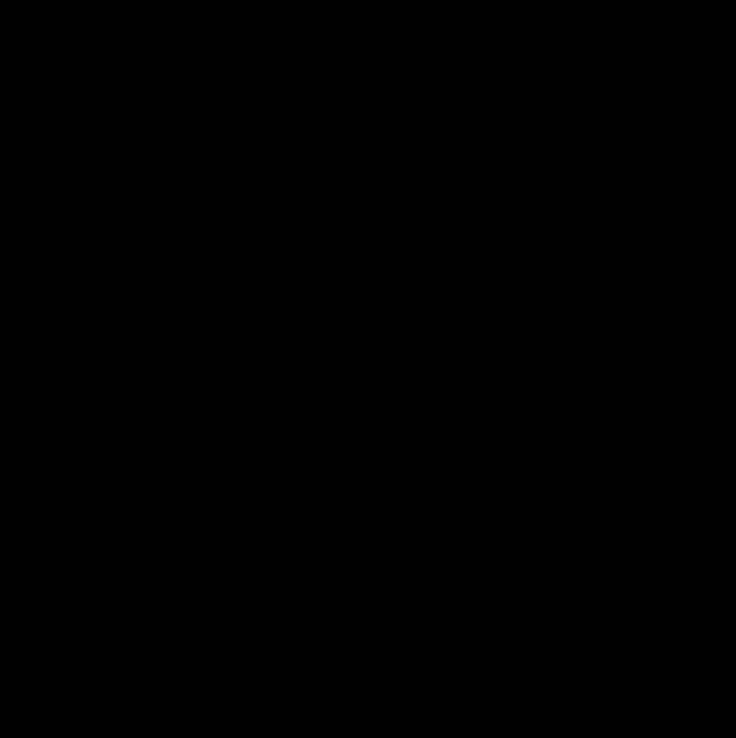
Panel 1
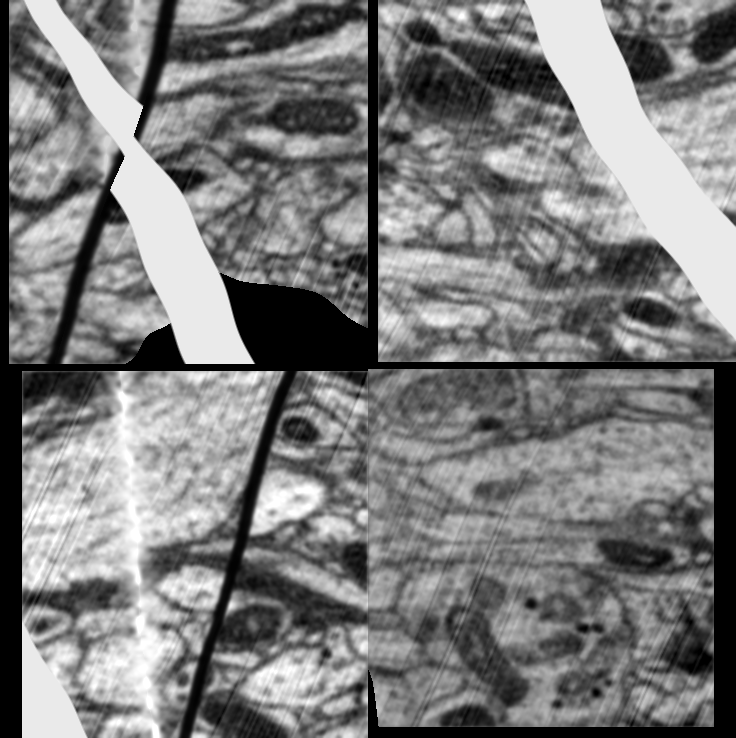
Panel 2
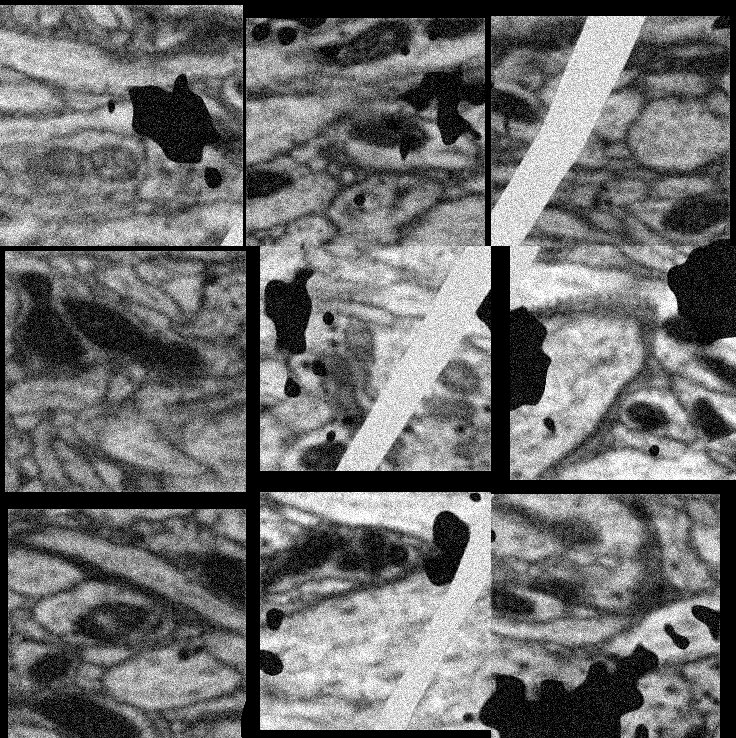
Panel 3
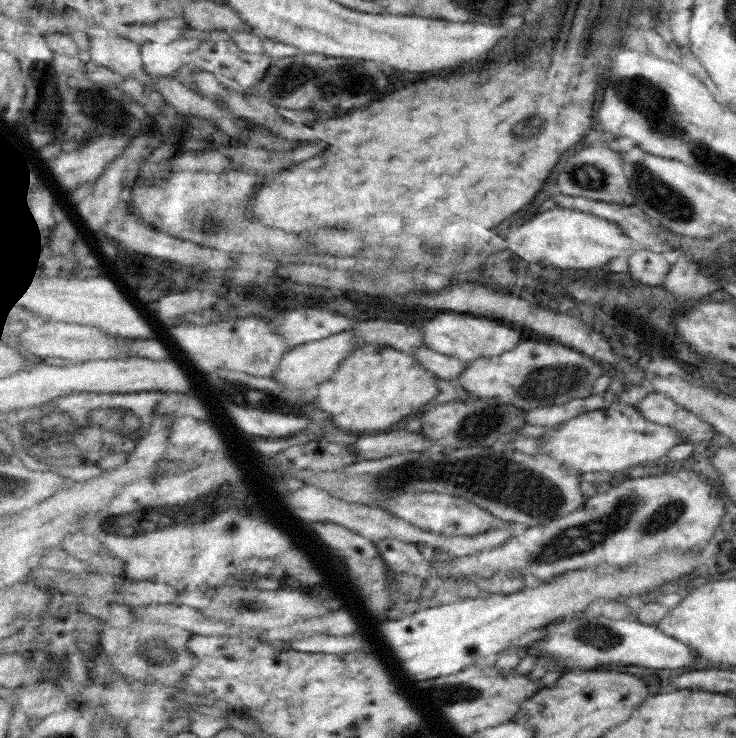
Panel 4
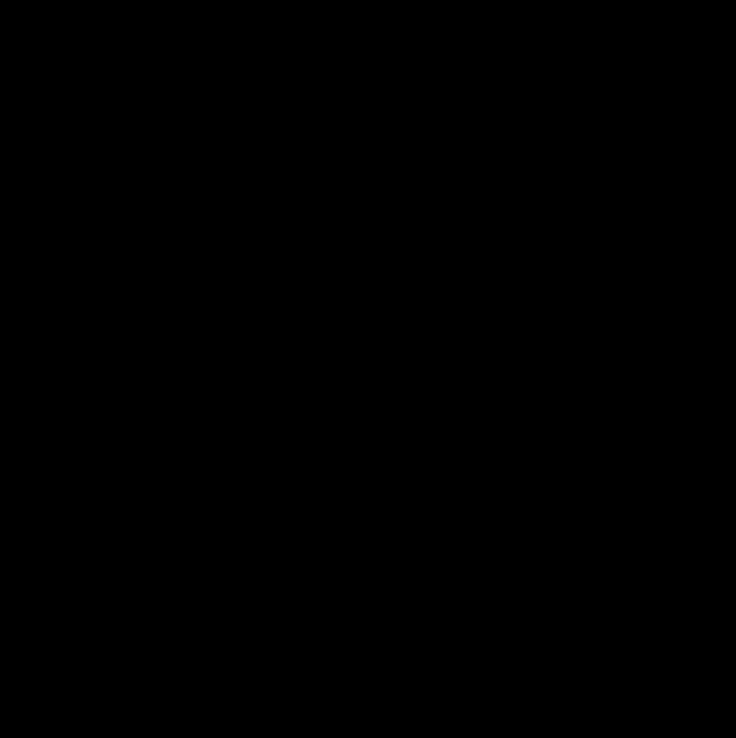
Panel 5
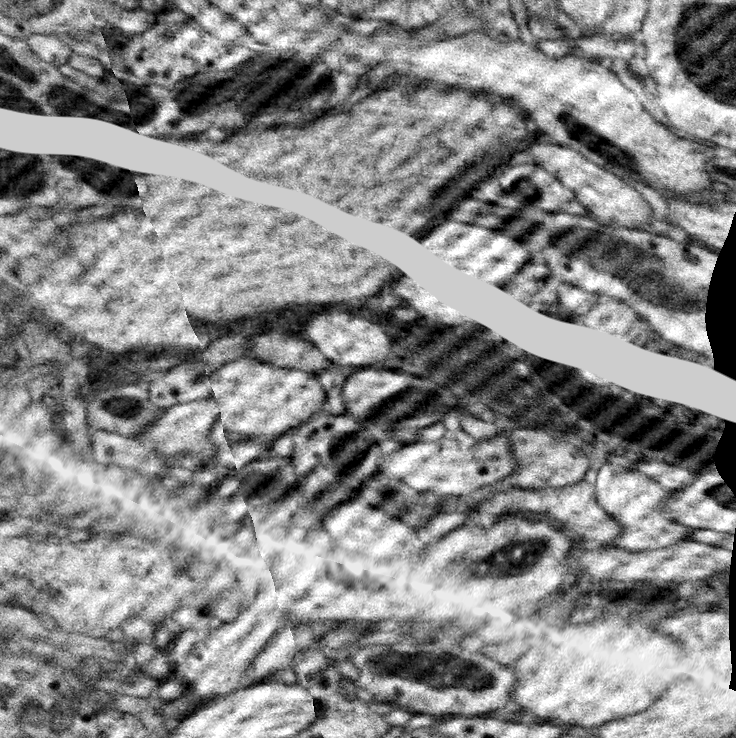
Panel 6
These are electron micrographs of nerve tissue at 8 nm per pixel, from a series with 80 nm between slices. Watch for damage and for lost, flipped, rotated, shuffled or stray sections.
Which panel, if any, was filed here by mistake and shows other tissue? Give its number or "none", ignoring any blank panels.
none

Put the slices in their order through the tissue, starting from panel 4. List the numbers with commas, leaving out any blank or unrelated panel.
4, 3, 2, 6

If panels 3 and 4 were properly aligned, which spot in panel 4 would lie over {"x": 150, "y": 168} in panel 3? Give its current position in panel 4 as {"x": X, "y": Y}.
{"x": 152, "y": 424}

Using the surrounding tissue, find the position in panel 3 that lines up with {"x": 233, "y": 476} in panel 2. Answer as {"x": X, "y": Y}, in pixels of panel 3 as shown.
{"x": 537, "y": 443}

